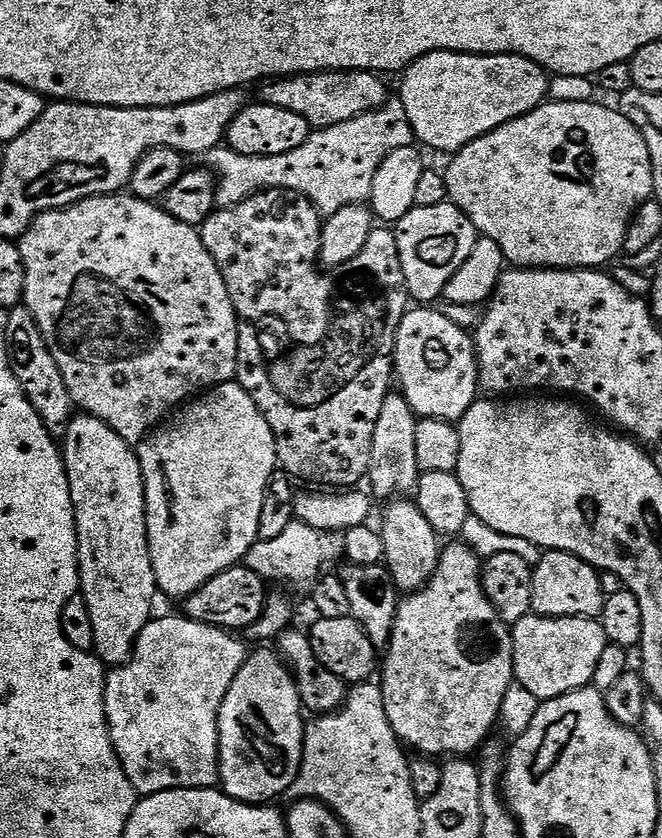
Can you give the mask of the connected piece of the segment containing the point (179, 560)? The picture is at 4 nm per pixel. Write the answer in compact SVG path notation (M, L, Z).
M233 382L231 384L219 384L216 388L208 389L199 398L185 403L167 423L157 427L155 431L140 441L138 455L140 457L140 469L144 475L148 545L152 555L154 574L156 575L156 586L163 595L165 592L166 595L173 596L177 602L180 602L193 596L202 586L206 586L206 582L210 582L210 578L222 574L228 568L237 567L245 559L247 552L256 544L258 540L258 517L262 515L262 498L266 494L266 486L270 482L273 472L277 471L278 468L276 436L270 430L266 418L260 413L256 403L250 398L250 394L240 383Z

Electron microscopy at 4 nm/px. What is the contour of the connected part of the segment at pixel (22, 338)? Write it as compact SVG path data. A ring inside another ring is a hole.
M21 306L8 312L6 346L12 369L26 398L32 403L34 410L40 415L42 422L53 437L63 437L74 415L70 390L62 378L62 370L58 370L58 362L54 362L54 354L50 354L50 350L42 338L42 330L38 326L34 314L30 314L28 308Z

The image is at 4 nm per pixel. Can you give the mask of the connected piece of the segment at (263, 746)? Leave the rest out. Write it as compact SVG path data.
M260 646L246 658L238 678L230 682L222 710L218 714L218 738L220 739L220 782L219 787L230 798L241 800L244 804L272 802L275 796L287 793L298 778L304 757L304 730L306 727L305 709L300 702L300 691L279 651L268 646Z

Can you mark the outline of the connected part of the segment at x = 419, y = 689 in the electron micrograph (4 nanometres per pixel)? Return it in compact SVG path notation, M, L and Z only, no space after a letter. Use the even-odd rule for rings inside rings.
M452 542L452 544L443 549L440 554L440 561L438 562L438 566L434 574L428 579L427 585L420 589L418 592L414 592L408 595L405 595L400 602L400 609L398 610L398 614L396 615L396 621L394 622L394 630L392 631L392 637L390 638L390 642L388 643L388 647L382 656L382 676L384 672L384 680L382 679L382 683L380 684L380 689L382 690L382 694L384 695L384 705L386 706L386 718L390 718L390 726L394 730L394 734L400 740L401 745L407 746L409 749L417 748L415 751L417 753L423 754L429 758L441 758L440 756L444 756L443 758L468 758L473 754L472 751L483 749L484 741L489 739L493 735L492 727L497 726L498 721L501 719L501 712L503 710L503 699L506 698L507 691L510 690L512 685L514 685L514 677L512 675L512 671L514 670L514 646L512 645L512 629L508 625L504 619L501 618L498 610L492 604L490 598L486 594L486 590L484 589L484 582L482 579L482 560L481 557L476 557L476 552L472 548L467 548L464 544L456 544L460 542Z

